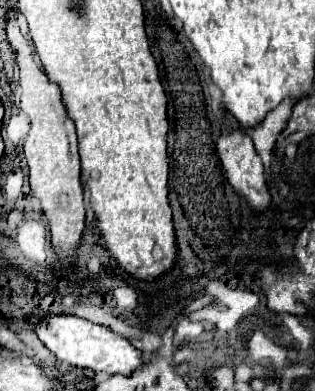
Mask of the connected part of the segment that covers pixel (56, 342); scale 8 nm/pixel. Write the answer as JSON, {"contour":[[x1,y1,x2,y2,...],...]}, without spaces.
{"contour":[[46,314,34,328,34,334,38,336,38,340,50,350,54,352,62,362,70,364,70,366,84,366,90,368,94,372,106,372,106,374,132,374,136,368,140,368,142,362,142,352,136,350,126,338,122,338,120,334,112,332,106,326,100,324,92,324,84,318,76,318,76,316,64,316,64,314]]}

